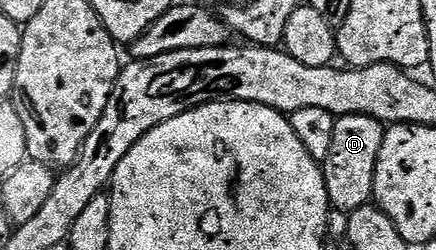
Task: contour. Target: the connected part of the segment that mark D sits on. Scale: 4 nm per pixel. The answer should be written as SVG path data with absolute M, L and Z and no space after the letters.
M339 115L334 124L336 130L332 133L332 149L328 149L328 157L320 166L331 208L349 213L373 200L376 161L386 133L384 124L370 115Z

